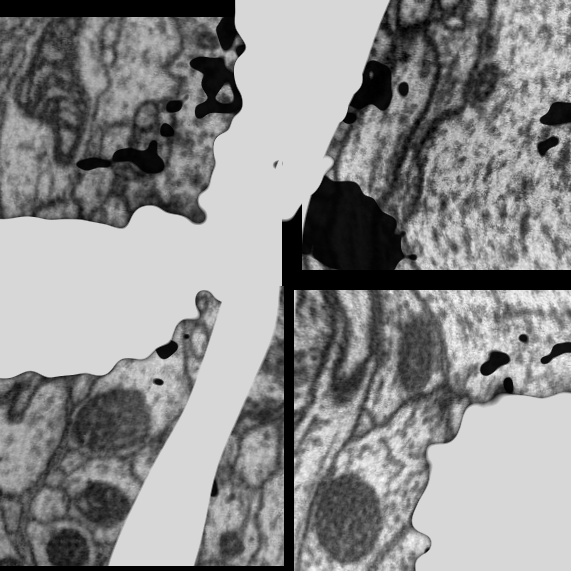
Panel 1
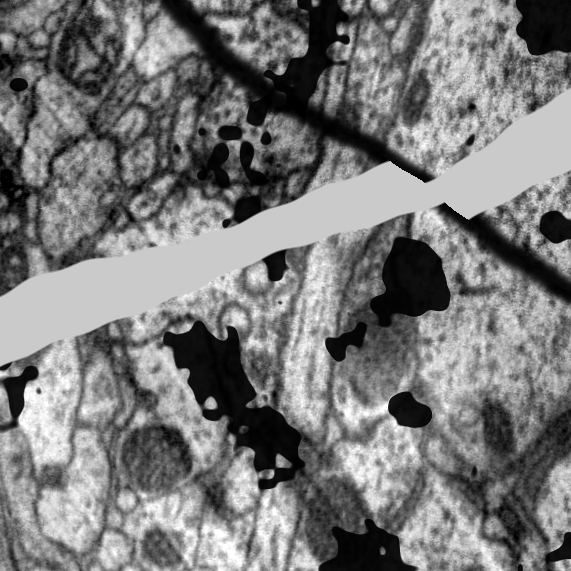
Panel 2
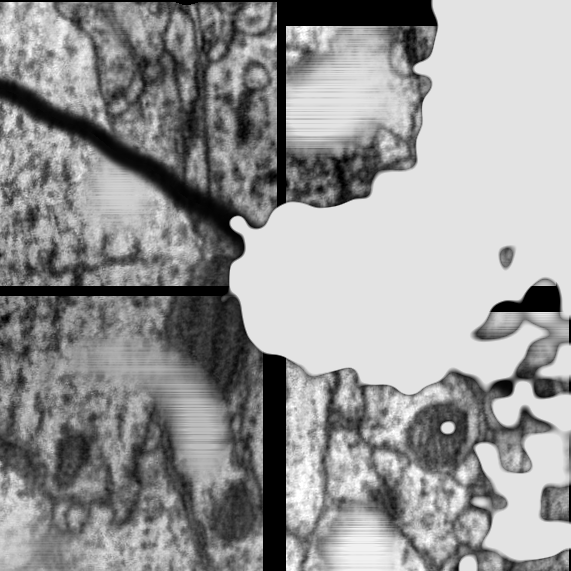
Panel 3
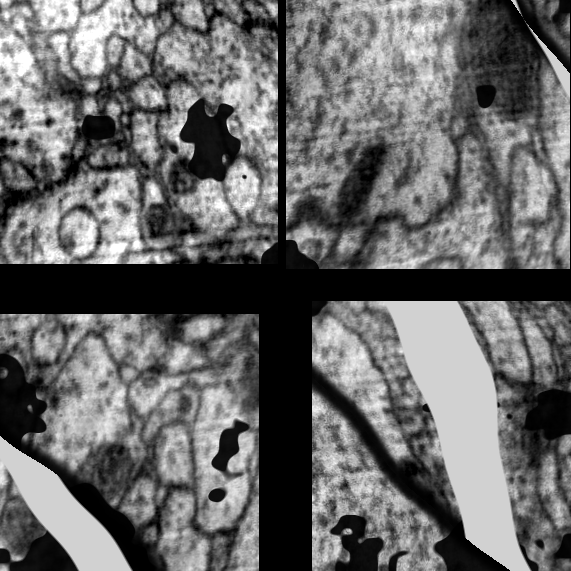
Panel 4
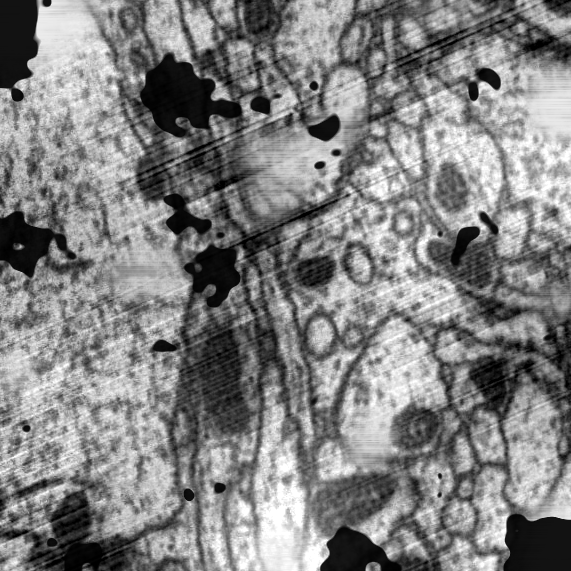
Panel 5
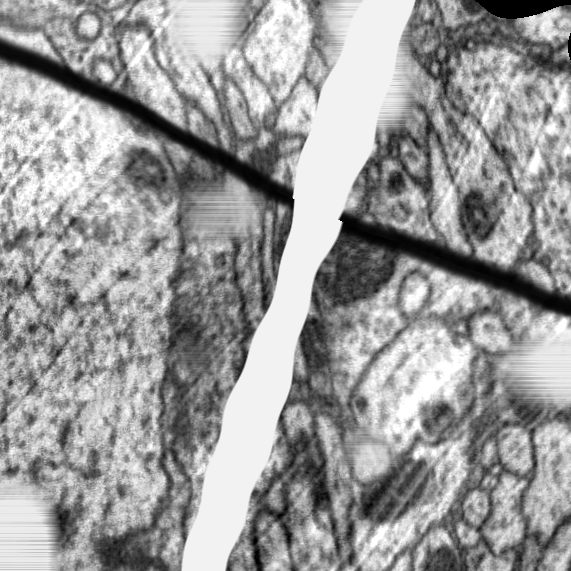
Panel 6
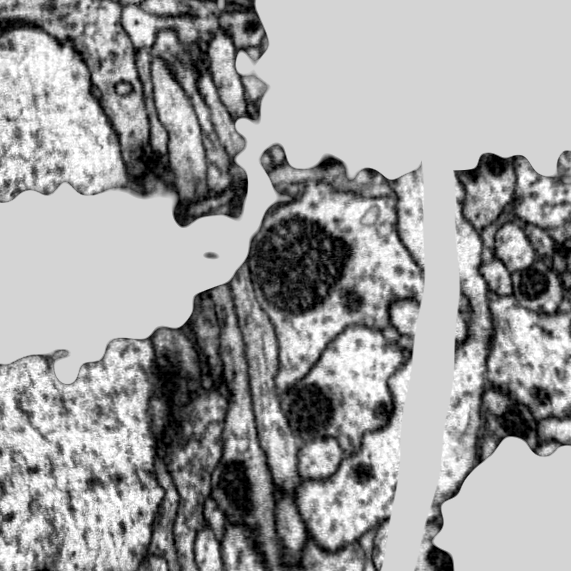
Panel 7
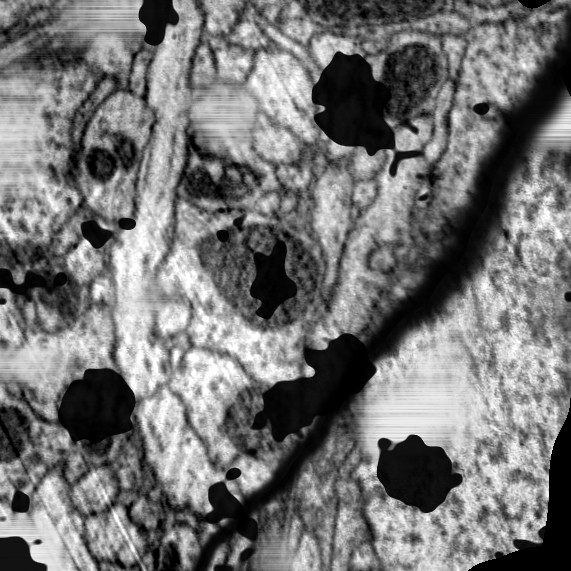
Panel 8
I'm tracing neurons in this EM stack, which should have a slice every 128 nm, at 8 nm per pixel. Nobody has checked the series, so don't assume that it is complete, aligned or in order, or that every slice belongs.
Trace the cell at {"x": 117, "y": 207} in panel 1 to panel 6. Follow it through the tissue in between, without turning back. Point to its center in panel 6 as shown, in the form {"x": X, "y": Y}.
{"x": 415, "y": 161}

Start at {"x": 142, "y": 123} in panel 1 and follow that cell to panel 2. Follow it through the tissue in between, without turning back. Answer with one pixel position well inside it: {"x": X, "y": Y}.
{"x": 188, "y": 68}

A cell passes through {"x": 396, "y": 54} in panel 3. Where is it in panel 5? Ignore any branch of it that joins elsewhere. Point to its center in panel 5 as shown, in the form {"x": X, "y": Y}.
{"x": 413, "y": 36}

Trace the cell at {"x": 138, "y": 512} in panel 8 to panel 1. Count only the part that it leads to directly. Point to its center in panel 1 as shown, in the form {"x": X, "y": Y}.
{"x": 47, "y": 505}

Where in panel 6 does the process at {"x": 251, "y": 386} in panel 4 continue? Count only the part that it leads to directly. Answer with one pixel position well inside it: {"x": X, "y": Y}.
{"x": 556, "y": 491}

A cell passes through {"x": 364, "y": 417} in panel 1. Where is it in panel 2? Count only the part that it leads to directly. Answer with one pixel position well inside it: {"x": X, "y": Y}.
{"x": 334, "y": 433}

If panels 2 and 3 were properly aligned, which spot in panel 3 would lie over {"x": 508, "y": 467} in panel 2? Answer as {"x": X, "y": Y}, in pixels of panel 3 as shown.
{"x": 67, "y": 453}

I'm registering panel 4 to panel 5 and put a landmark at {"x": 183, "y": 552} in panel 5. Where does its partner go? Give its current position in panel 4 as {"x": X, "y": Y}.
{"x": 465, "y": 243}

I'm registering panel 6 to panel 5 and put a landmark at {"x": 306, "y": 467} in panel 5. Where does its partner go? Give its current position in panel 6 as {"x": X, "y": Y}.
{"x": 340, "y": 466}

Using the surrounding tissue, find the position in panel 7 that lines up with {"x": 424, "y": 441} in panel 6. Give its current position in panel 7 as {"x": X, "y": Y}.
{"x": 374, "y": 441}

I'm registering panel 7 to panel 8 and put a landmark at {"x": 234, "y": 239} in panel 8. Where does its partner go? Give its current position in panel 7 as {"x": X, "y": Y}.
{"x": 332, "y": 228}

